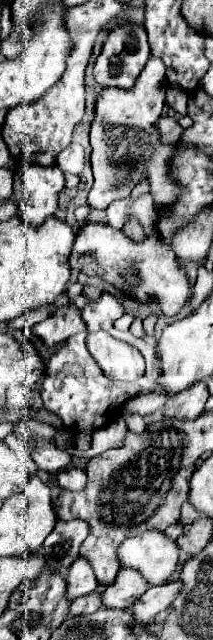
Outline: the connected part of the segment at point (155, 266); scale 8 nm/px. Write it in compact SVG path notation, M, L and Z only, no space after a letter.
M88 222L76 236L74 248L70 252L70 268L102 276L110 284L116 284L126 294L132 294L140 302L158 296L160 308L166 316L176 316L190 296L190 284L184 268L178 266L178 258L170 246L166 246L158 236L150 236L144 242L132 242L124 232L110 228L108 224Z

